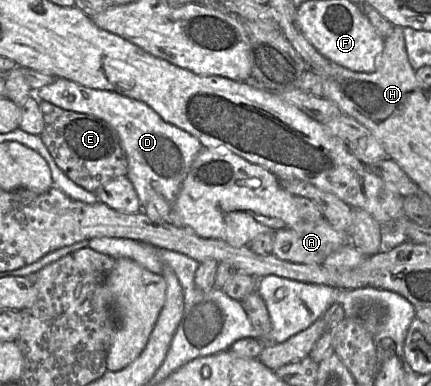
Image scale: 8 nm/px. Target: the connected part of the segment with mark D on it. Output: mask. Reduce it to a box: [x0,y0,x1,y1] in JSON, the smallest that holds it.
[35,77,203,208]

